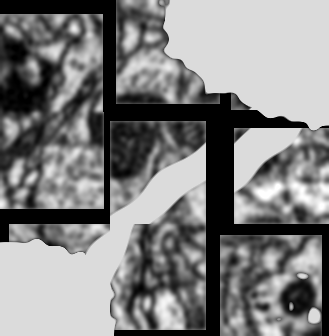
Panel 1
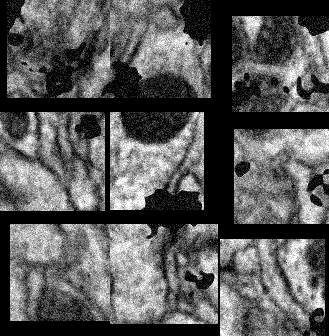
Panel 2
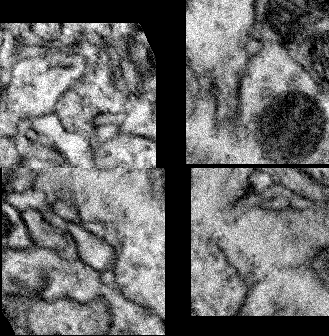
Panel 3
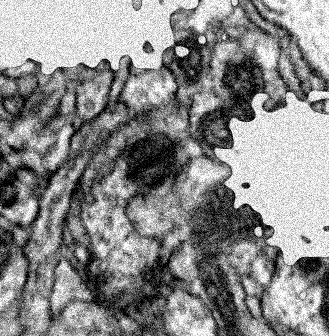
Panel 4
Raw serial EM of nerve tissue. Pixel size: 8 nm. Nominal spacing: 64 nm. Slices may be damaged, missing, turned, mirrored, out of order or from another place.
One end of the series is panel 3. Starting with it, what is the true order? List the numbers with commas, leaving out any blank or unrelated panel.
3, 2, 1, 4

